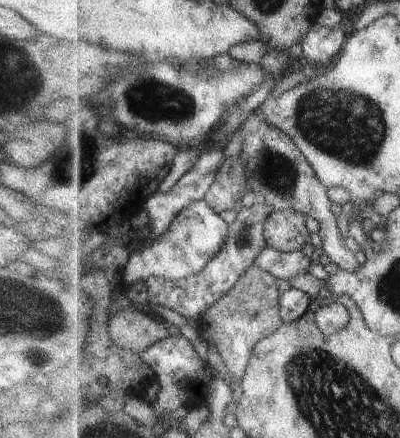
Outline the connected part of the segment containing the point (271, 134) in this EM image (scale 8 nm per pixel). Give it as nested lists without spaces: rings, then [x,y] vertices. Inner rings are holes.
[[[257,110],[249,113],[246,121],[241,124],[239,132],[243,137],[241,156],[247,161],[246,164],[250,171],[250,186],[252,187],[252,191],[258,194],[259,200],[271,204],[276,211],[297,210],[319,221],[320,230],[318,233],[322,241],[320,252],[322,252],[324,259],[335,263],[339,269],[354,272],[359,267],[357,257],[355,257],[353,251],[347,248],[347,245],[345,245],[345,235],[339,231],[337,217],[335,217],[335,213],[331,211],[333,202],[328,194],[329,188],[317,177],[313,166],[306,157],[303,157],[303,153],[297,149],[297,145],[293,143],[293,139],[291,139],[287,133],[283,132],[282,129],[271,125],[261,114],[258,114]]]

